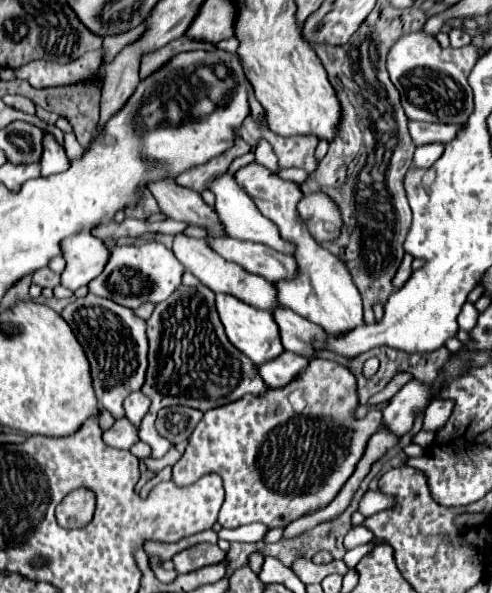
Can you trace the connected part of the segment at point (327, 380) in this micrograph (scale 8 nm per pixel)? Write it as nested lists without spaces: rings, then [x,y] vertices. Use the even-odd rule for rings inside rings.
[[[314,359],[310,361],[310,365],[306,367],[306,371],[294,379],[288,387],[284,389],[270,389],[266,391],[264,395],[244,395],[242,399],[238,401],[232,401],[232,403],[226,403],[226,405],[220,405],[220,407],[214,407],[214,409],[208,409],[202,417],[202,421],[196,425],[194,433],[188,437],[188,445],[186,445],[186,451],[182,455],[182,459],[174,465],[174,475],[172,475],[172,481],[178,485],[178,487],[188,487],[190,485],[190,479],[196,481],[208,473],[216,473],[222,477],[224,481],[224,489],[226,489],[226,499],[222,503],[222,509],[218,513],[218,523],[226,529],[236,529],[236,527],[242,527],[242,525],[248,525],[248,523],[264,523],[268,529],[274,529],[274,527],[286,527],[288,523],[292,523],[294,519],[300,519],[312,511],[318,511],[322,507],[326,507],[334,497],[336,493],[342,489],[342,485],[348,481],[348,477],[354,473],[356,469],[356,463],[360,461],[364,449],[366,449],[366,443],[368,439],[380,429],[380,423],[382,423],[382,413],[380,411],[368,411],[366,417],[362,419],[356,419],[356,409],[358,409],[360,401],[358,401],[358,395],[356,395],[356,377],[352,375],[352,371],[336,361],[328,361],[328,359]],[[294,391],[300,391],[302,393],[302,399],[304,399],[304,407],[296,407],[292,401],[290,401],[290,395]]]

